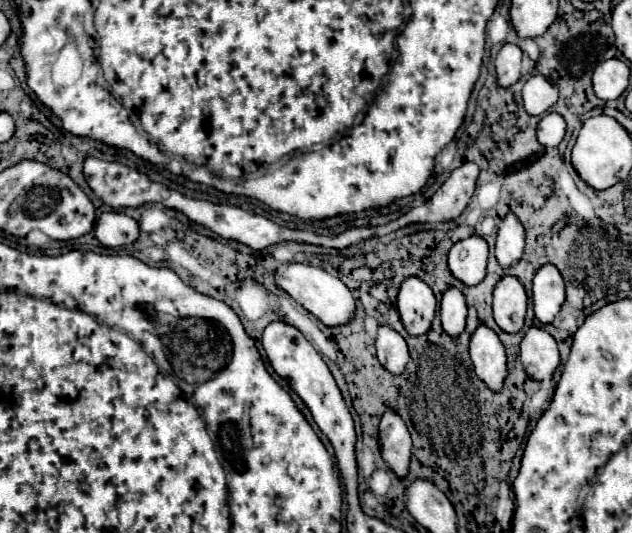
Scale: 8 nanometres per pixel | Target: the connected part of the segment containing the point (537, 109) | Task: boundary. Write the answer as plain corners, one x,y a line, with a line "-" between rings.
532,75
522,89
524,97
524,109
528,115
542,115
558,101
558,89
544,77
544,75

